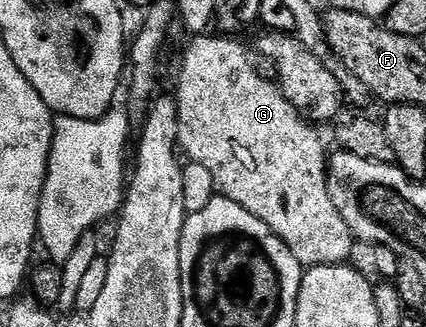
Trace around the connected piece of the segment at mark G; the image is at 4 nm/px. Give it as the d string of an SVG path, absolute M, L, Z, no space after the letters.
M199 37L194 40L195 45L188 49L183 64L179 67L179 85L175 89L176 93L173 93L175 101L179 104L179 147L182 150L187 150L188 156L186 158L190 162L197 165L205 165L205 169L209 169L211 182L217 188L218 194L222 198L249 209L249 213L253 213L253 217L265 221L265 225L269 225L269 229L273 229L273 233L277 237L281 237L281 241L292 251L297 257L297 261L303 264L304 268L346 264L350 260L347 258L354 253L355 247L357 248L357 240L352 235L349 225L345 225L341 213L337 213L337 205L333 205L331 184L327 182L329 151L323 148L322 137L314 131L316 128L285 98L278 86L268 76L267 80L255 68L256 60L253 58L253 55L253 60L251 60L250 53L241 44L234 43L236 40L231 37L207 38Z

